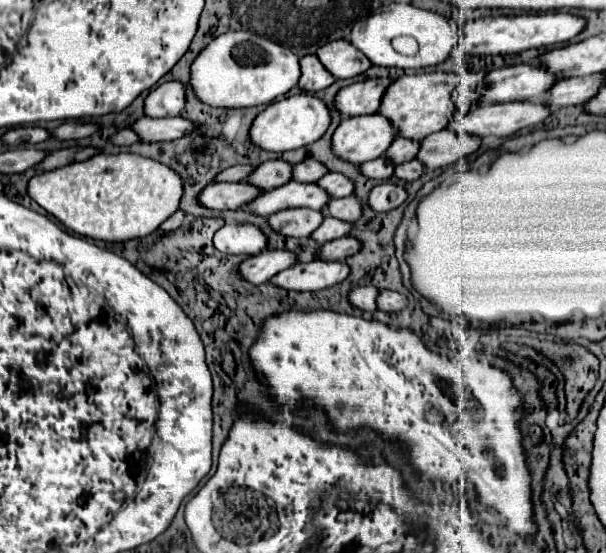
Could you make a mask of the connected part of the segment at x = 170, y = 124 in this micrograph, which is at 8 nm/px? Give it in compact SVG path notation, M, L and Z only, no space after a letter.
M183 116L177 118L141 118L131 126L143 142L163 142L163 140L177 140L187 136L189 132L197 130L197 124L185 120Z

